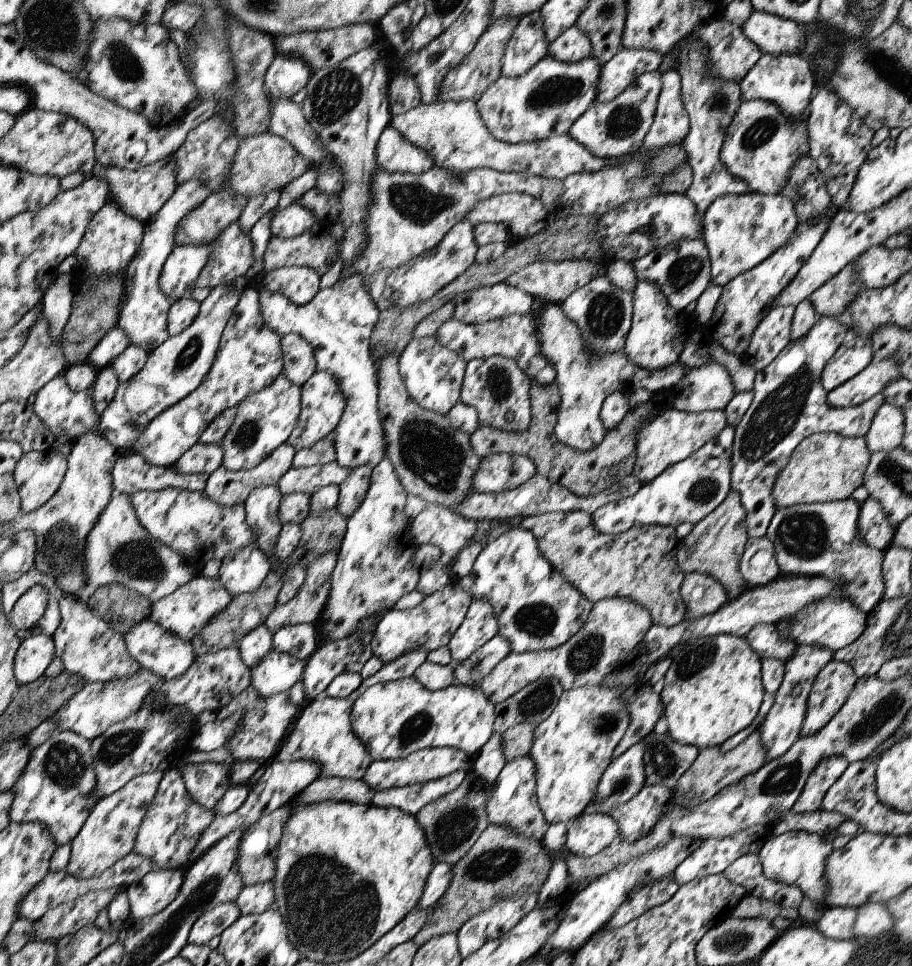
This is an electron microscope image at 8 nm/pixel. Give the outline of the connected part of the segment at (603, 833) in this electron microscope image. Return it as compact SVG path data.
M583 813L567 826L566 847L572 855L592 857L615 843L619 827L610 814Z

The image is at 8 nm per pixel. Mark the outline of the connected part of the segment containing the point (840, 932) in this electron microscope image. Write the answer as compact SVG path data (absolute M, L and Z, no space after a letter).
M827 906L814 926L823 936L830 939L851 939L854 938L852 934L856 914L856 907Z

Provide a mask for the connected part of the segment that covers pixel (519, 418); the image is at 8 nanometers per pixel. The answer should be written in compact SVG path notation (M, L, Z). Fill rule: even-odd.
M502 356L475 359L467 363L460 400L477 411L479 425L502 431L524 431L531 422L530 384L531 380L513 359Z

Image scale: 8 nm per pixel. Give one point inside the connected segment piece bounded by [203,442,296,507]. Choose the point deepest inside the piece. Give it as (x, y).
(225, 487)

